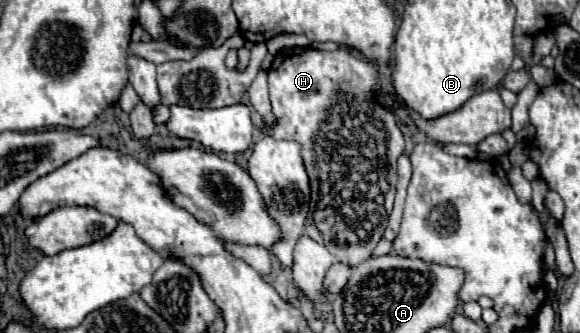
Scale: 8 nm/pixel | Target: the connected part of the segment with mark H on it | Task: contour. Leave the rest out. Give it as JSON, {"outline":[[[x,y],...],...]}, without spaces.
{"outline":[[[341,47],[337,51],[319,51],[319,49],[285,49],[281,53],[275,55],[271,71],[269,71],[269,93],[271,93],[271,107],[273,107],[273,115],[277,117],[275,125],[269,125],[267,131],[271,137],[275,139],[293,139],[301,145],[301,157],[309,175],[309,187],[311,187],[311,203],[309,203],[309,213],[307,213],[307,221],[305,221],[305,233],[315,239],[317,243],[325,245],[329,249],[329,253],[333,253],[341,263],[349,265],[349,267],[357,267],[369,259],[373,259],[373,251],[377,247],[377,243],[381,241],[385,229],[387,229],[387,221],[393,209],[393,201],[395,201],[395,185],[397,185],[397,157],[403,153],[403,135],[401,129],[397,125],[397,119],[393,115],[393,111],[385,105],[381,105],[377,101],[377,95],[381,95],[381,83],[379,83],[379,69],[375,61],[365,59],[359,51],[349,49],[349,47]]]}

